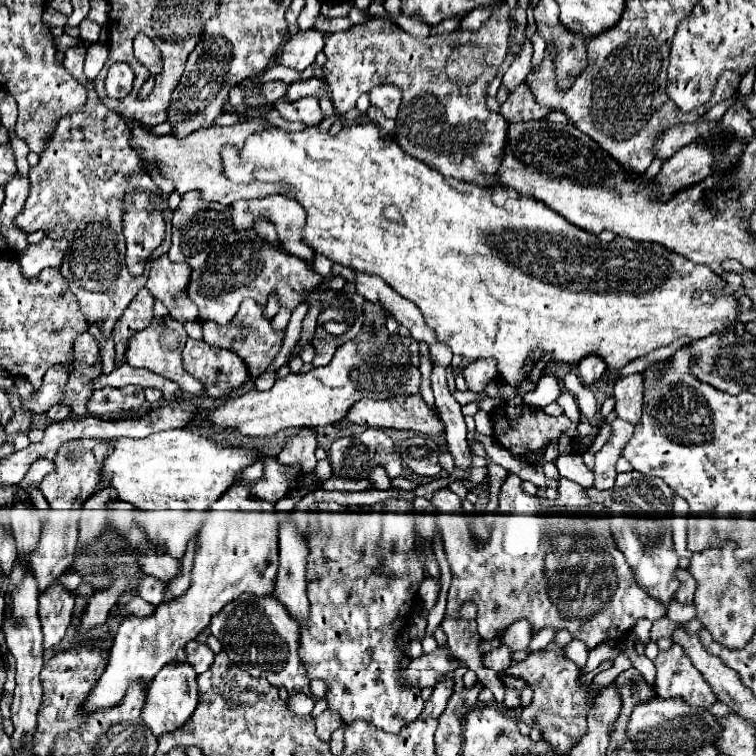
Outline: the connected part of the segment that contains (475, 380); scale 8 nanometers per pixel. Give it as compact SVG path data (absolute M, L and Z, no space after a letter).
M479 359L479 361L473 361L465 367L463 371L463 377L467 381L467 387L475 393L483 391L483 387L489 383L489 381L497 381L497 369L495 369L495 359Z

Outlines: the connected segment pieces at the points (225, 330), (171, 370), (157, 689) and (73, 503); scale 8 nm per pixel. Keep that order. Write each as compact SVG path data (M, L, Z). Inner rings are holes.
M243 301L239 311L235 313L235 317L231 319L231 323L227 325L219 325L219 323L211 323L205 321L203 323L203 339L205 343L219 347L219 349L229 349L233 353L237 353L249 367L251 377L257 377L261 373L267 371L267 367L273 363L273 359L277 357L277 353L283 347L283 339L285 339L285 331L277 331L271 325L271 319L263 317L263 307L259 307L259 303L253 301Z
M169 315L155 317L149 327L145 327L143 331L139 331L131 337L125 357L133 367L143 367L157 375L163 375L163 377L179 383L179 387L191 395L205 395L205 387L199 381L195 381L195 377L191 373L187 373L183 367L181 353L183 353L185 341L187 341L187 333L181 323L175 323L175 319L169 319Z
M169 663L167 667L163 667L155 675L155 679L149 685L145 707L141 711L141 719L151 729L151 733L155 737L165 735L165 733L173 733L193 715L193 711L197 707L197 699L199 699L197 675L195 675L193 667L189 663Z
M73 439L59 449L55 457L55 471L51 471L39 485L43 497L49 503L49 509L81 509L83 501L97 489L101 465L91 453L91 447L95 447L97 443L97 439Z

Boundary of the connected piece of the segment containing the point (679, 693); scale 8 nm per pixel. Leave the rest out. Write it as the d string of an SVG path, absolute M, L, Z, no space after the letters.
M673 643L667 651L659 651L653 663L657 667L655 691L659 697L683 697L689 705L705 709L717 703L717 695L713 695L709 683L703 675L699 675L683 647L677 643Z

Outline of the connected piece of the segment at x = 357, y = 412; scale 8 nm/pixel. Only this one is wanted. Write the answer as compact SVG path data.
M421 395L413 397L393 397L385 401L361 399L345 415L345 423L369 425L369 427L395 427L413 429L429 437L443 433L439 417L425 405Z

